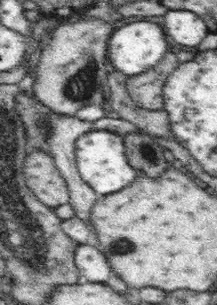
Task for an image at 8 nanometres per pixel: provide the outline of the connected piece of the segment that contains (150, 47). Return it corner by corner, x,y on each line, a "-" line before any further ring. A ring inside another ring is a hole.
149,21
128,23
107,39
107,59
126,77
138,75
156,66
166,50
166,34
158,24

